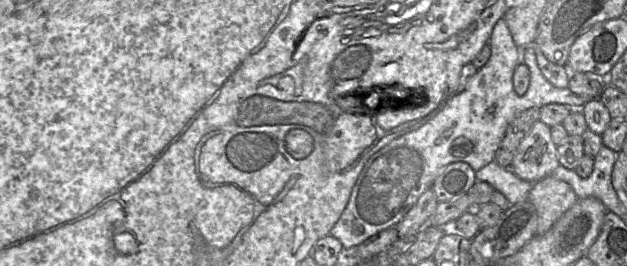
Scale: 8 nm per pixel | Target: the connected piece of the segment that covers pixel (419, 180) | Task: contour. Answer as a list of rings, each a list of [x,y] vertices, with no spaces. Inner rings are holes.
[[[503,17],[495,24],[488,43],[491,48],[488,61],[477,70],[463,91],[451,96],[433,116],[426,116],[419,121],[410,131],[410,136],[397,137],[368,159],[353,187],[345,210],[330,231],[330,235],[338,239],[344,249],[358,246],[381,231],[395,227],[420,196],[428,189],[432,189],[435,179],[448,164],[463,161],[477,172],[494,161],[495,152],[507,126],[517,113],[551,103],[569,106],[571,110],[582,109],[585,105],[584,99],[573,93],[569,87],[557,88],[543,76],[537,63],[534,45],[529,45],[523,51],[517,47]],[[520,62],[527,65],[530,72],[529,87],[522,96],[519,96],[513,87],[513,74]]]

